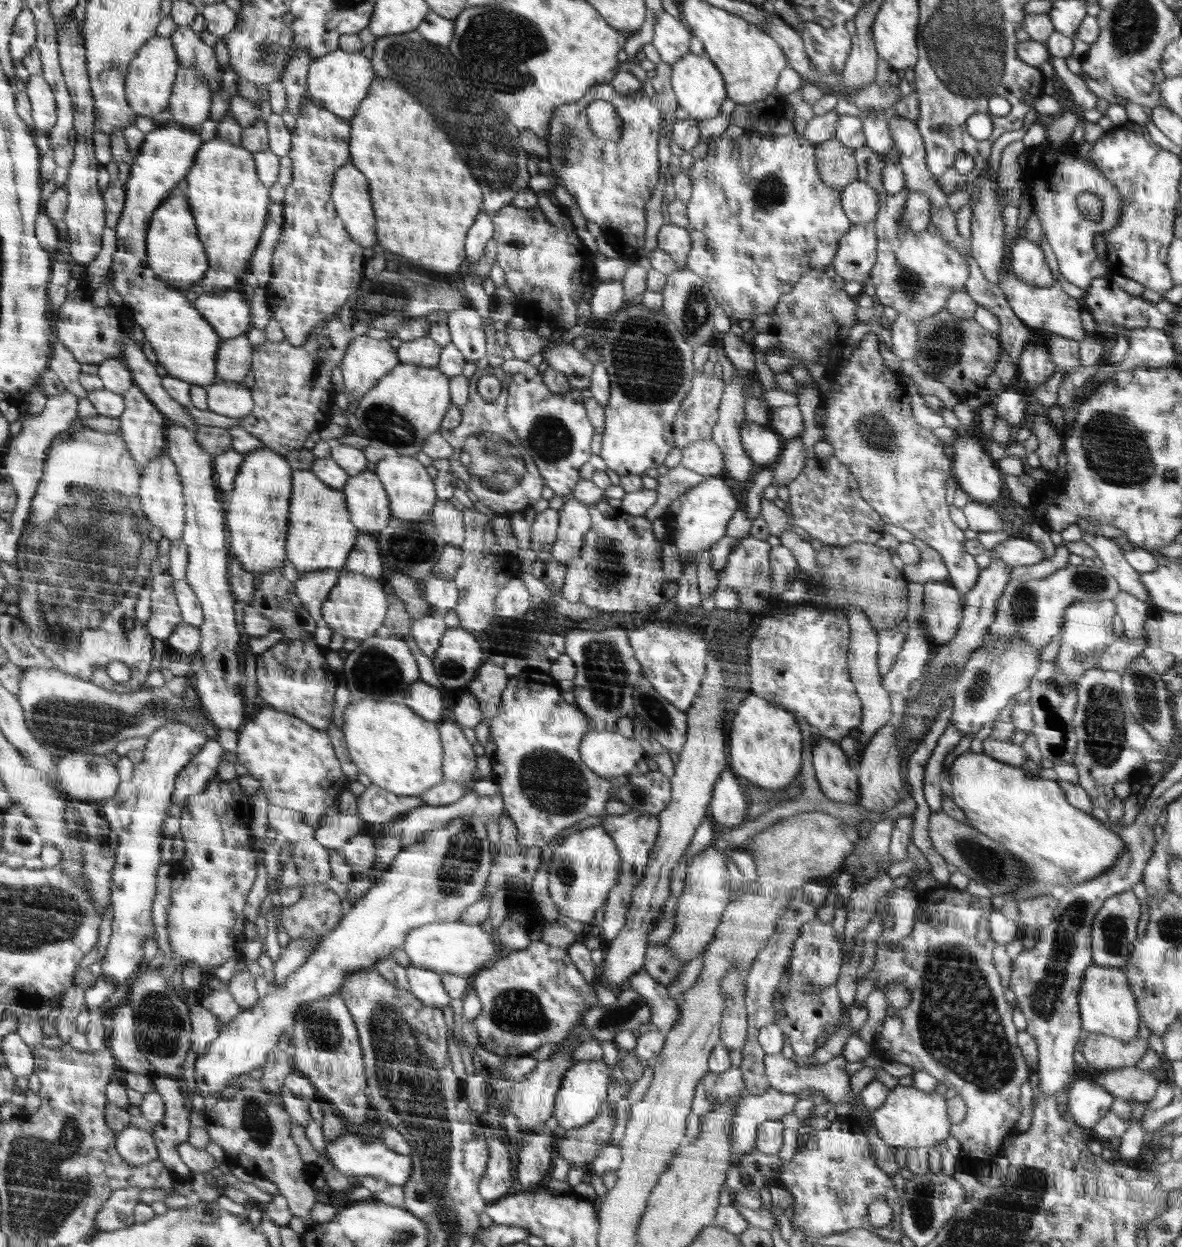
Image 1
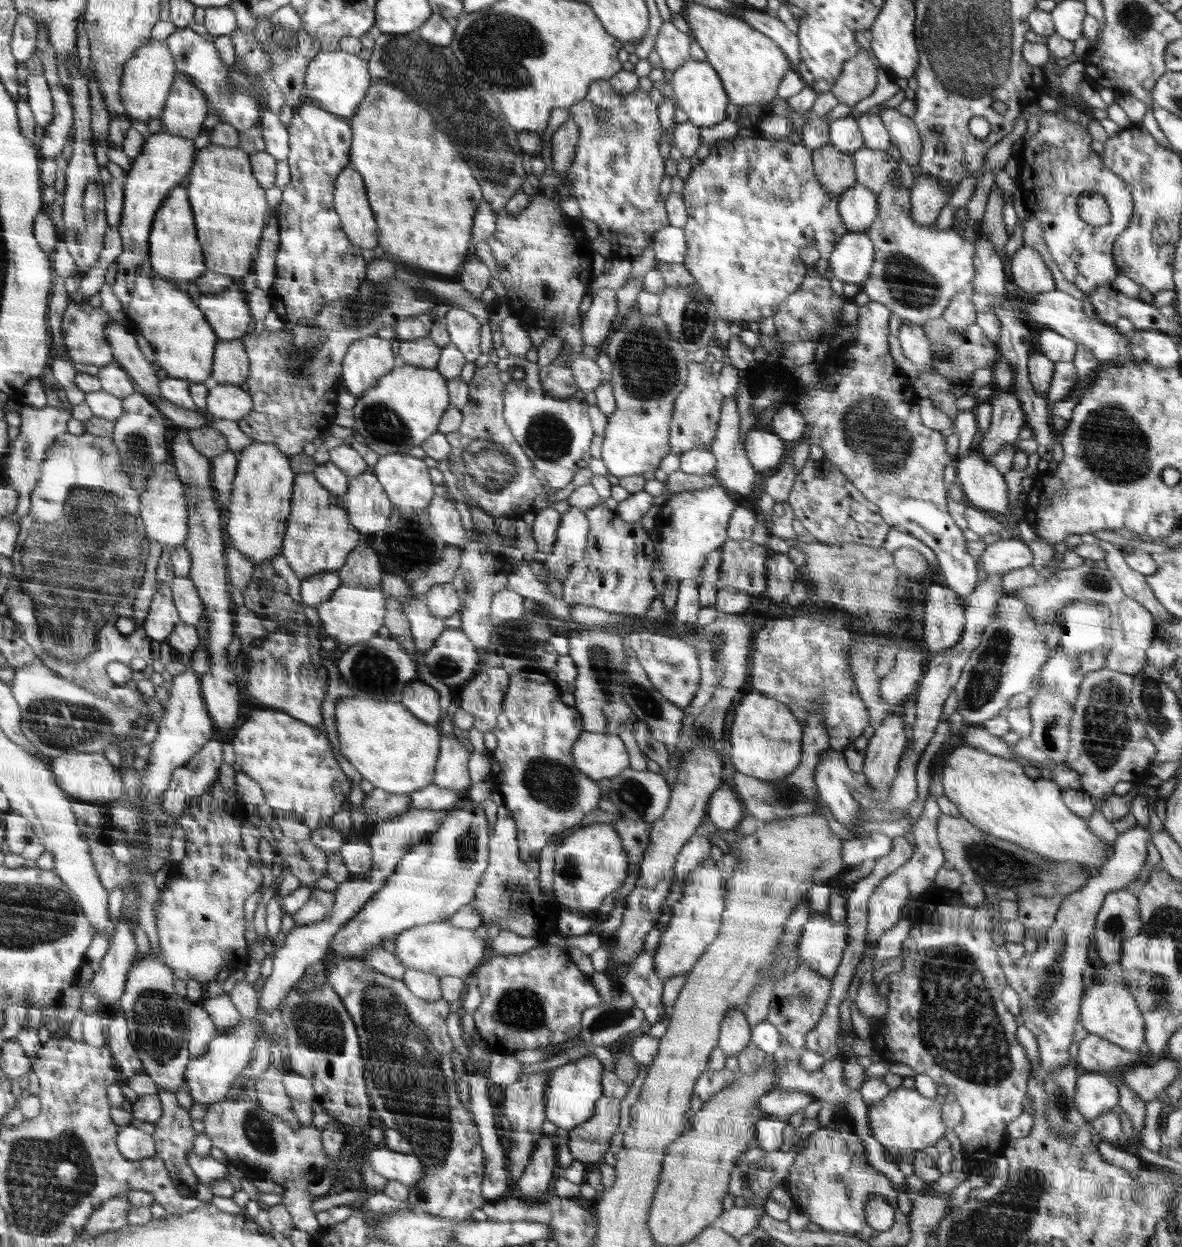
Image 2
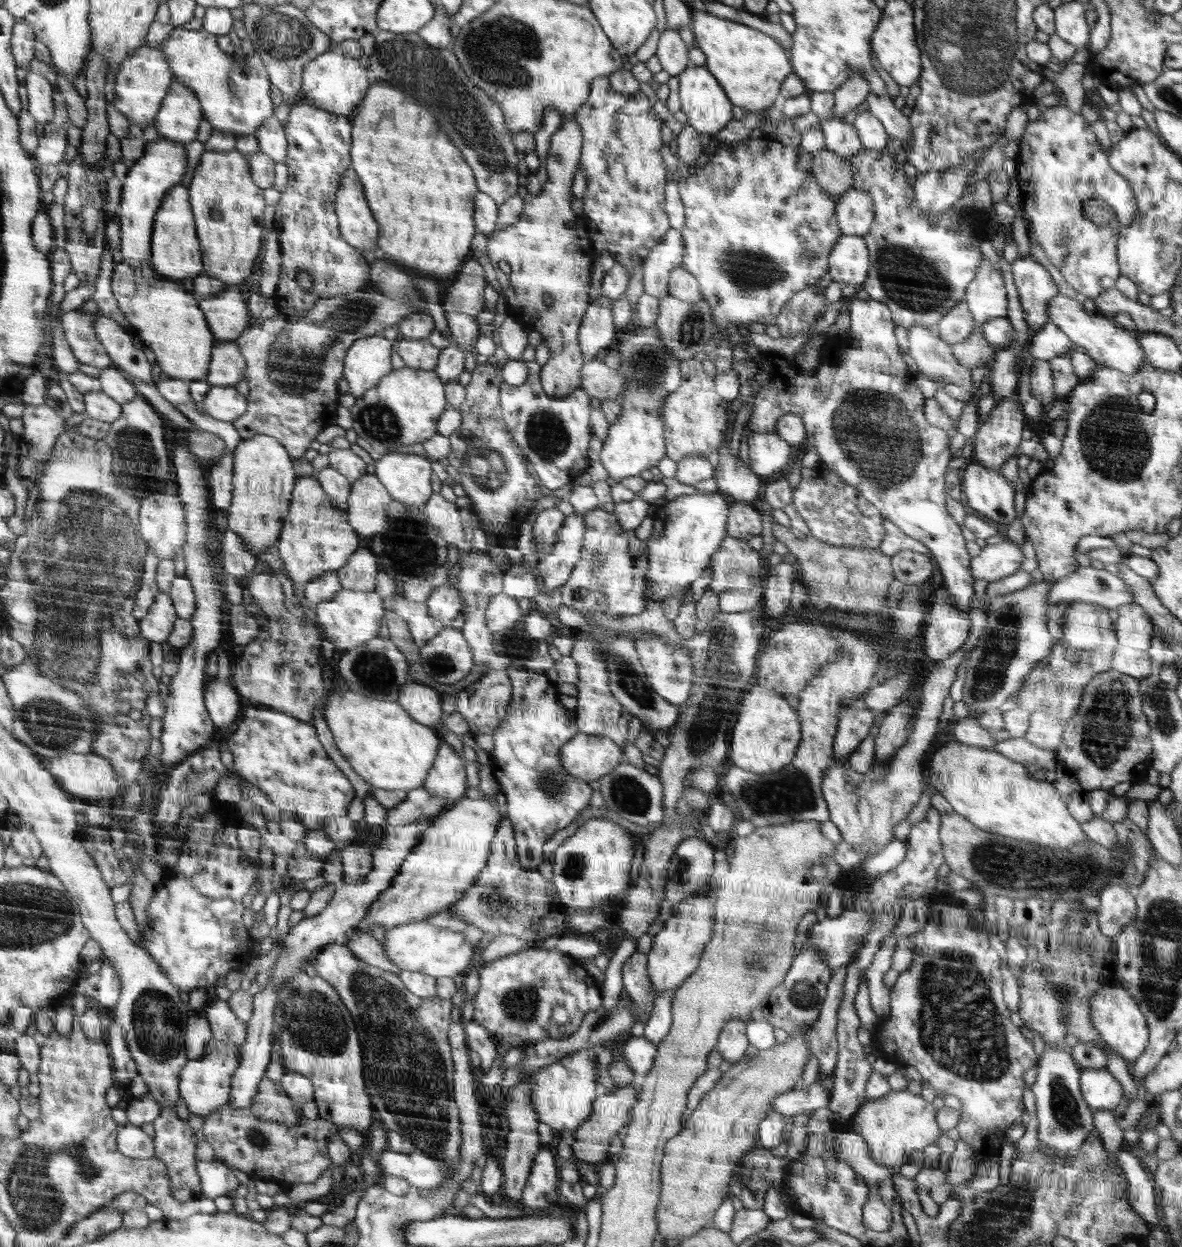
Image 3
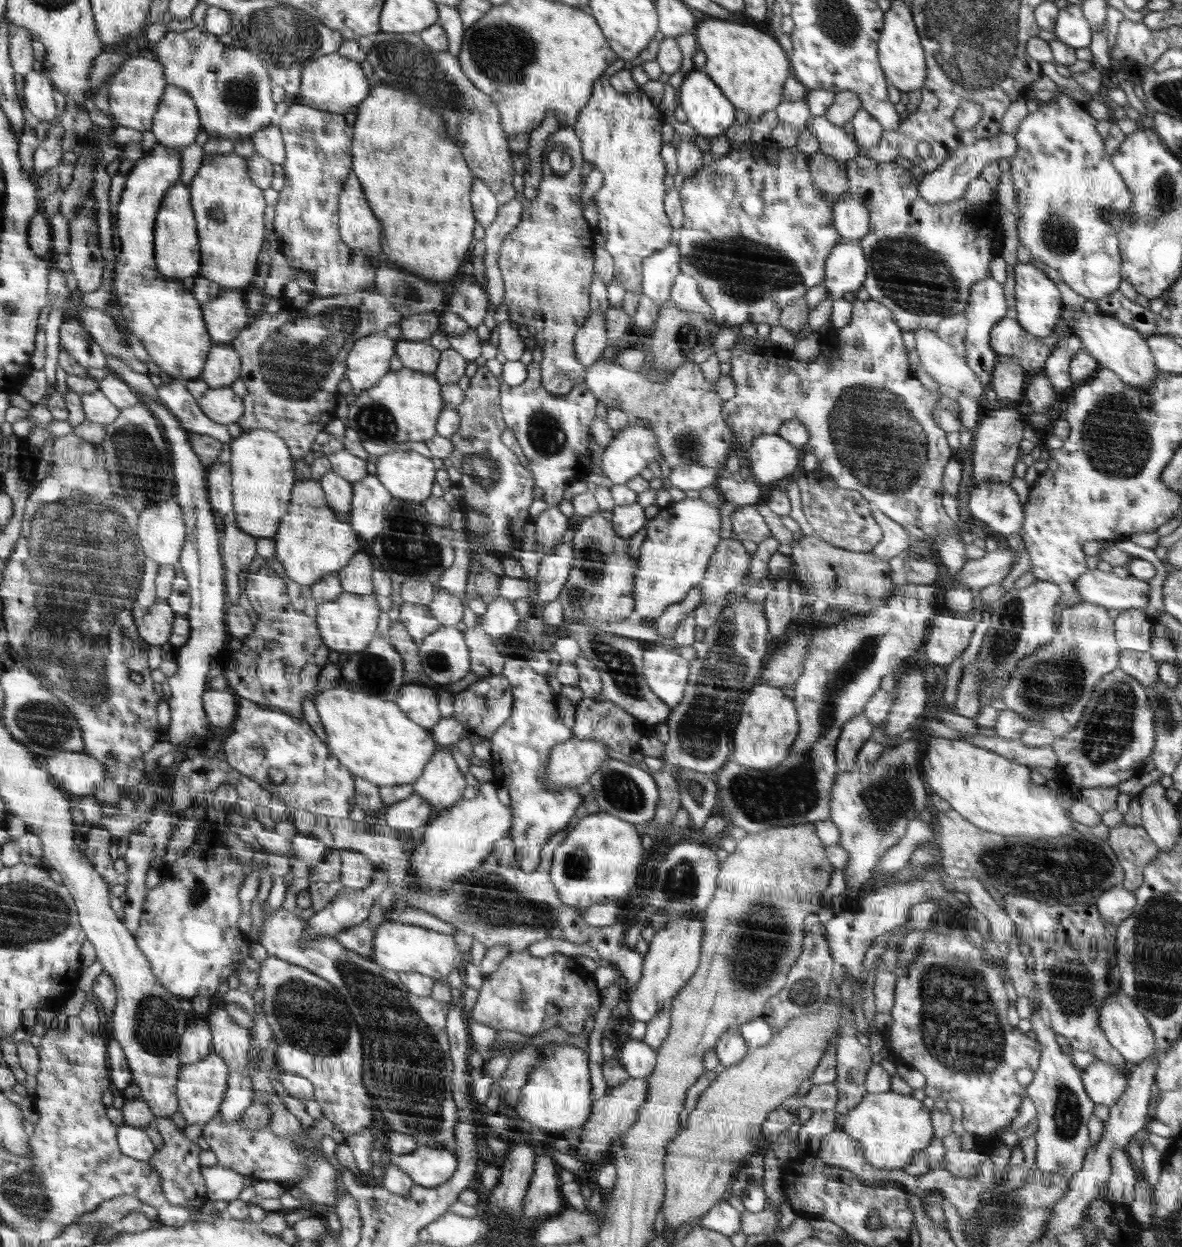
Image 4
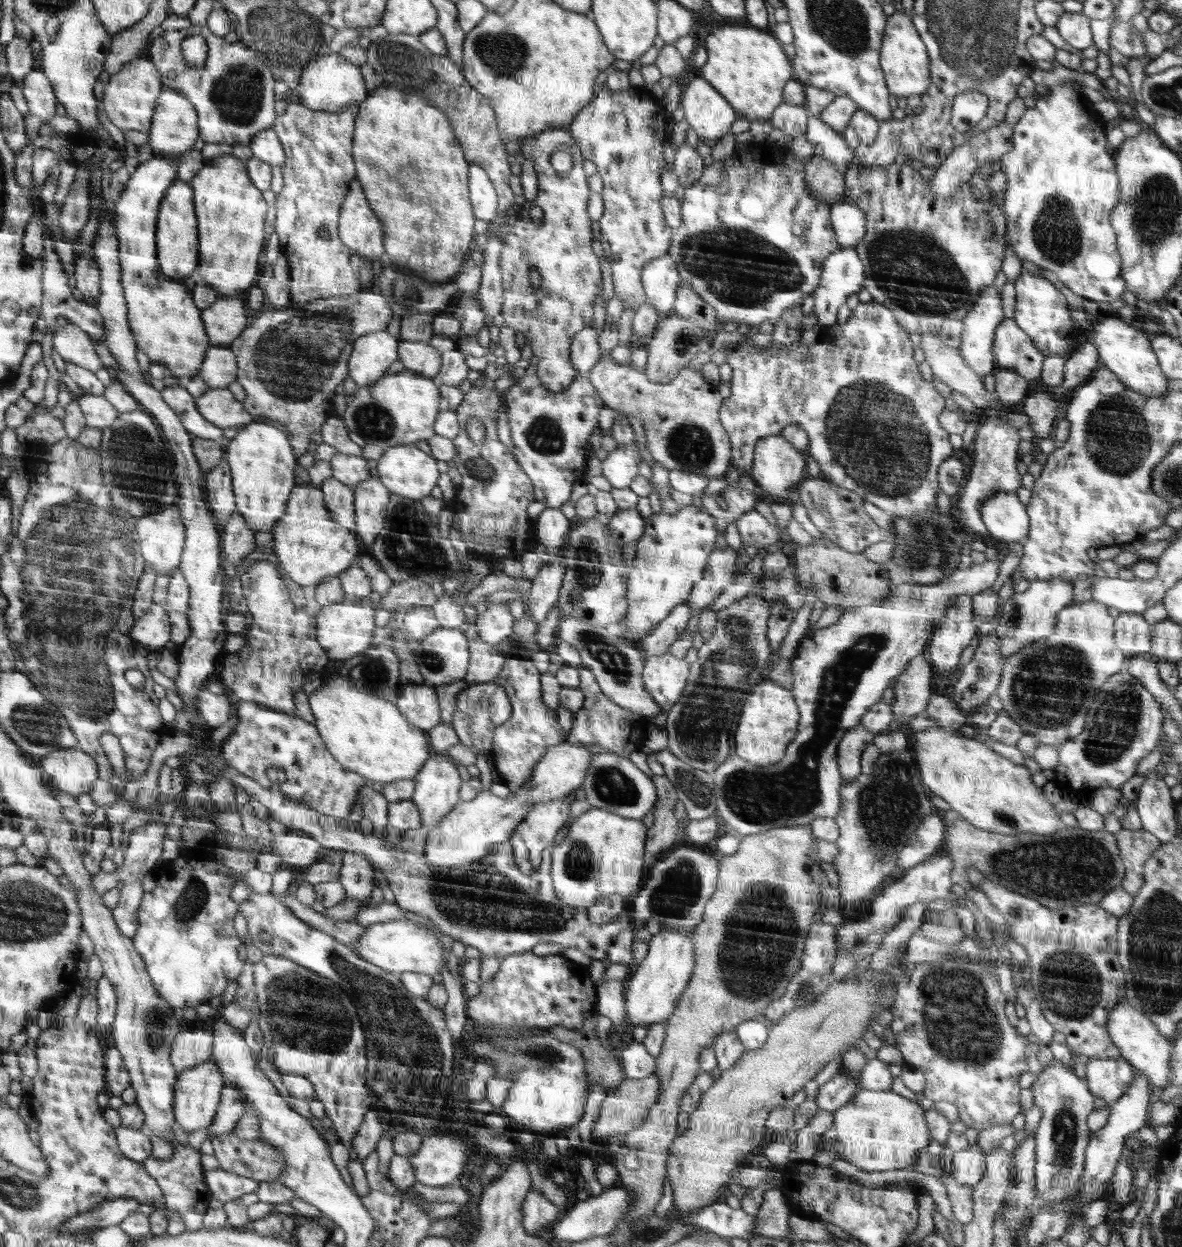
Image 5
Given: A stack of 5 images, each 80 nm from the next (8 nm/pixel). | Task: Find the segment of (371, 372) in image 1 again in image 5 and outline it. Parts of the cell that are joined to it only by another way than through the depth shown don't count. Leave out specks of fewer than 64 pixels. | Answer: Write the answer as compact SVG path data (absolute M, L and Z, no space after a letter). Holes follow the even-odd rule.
M384 330L366 334L355 341L354 350L351 353L350 378L360 386L372 385L381 379L386 368L396 362L398 337L390 336Z

